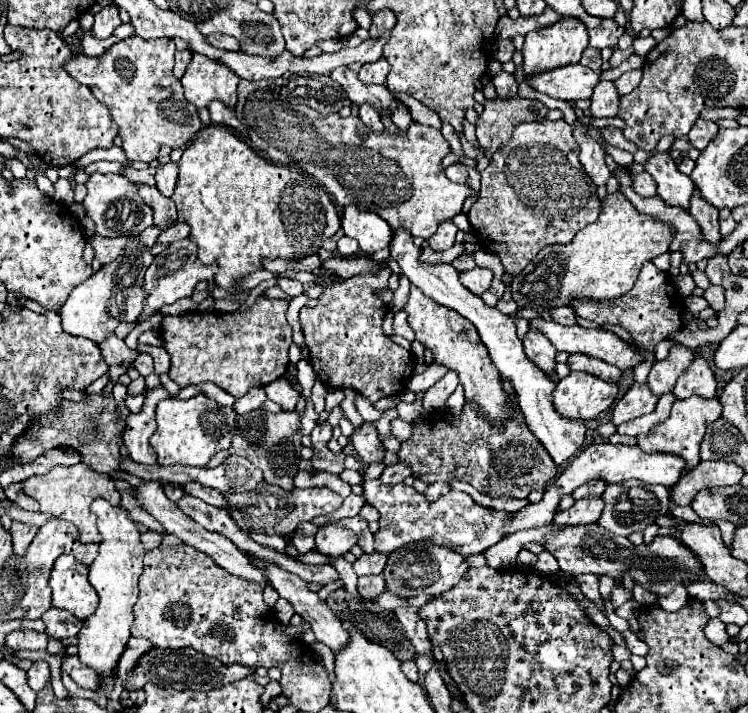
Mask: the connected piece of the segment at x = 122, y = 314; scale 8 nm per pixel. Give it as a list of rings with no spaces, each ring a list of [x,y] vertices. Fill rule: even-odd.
[[[129,241],[115,261],[103,265],[85,283],[77,285],[71,291],[65,305],[61,307],[65,333],[81,335],[95,343],[101,343],[109,333],[115,331],[119,323],[135,323],[147,299],[147,293],[143,291],[143,277],[153,259],[155,255],[151,253],[151,247],[145,247],[141,241]]]

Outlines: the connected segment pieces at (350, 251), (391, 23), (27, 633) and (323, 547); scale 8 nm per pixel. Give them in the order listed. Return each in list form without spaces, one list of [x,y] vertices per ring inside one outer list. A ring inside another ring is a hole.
[[[341,237],[337,241],[337,251],[339,251],[341,257],[353,257],[359,251],[359,245],[351,237]]]
[[[381,9],[377,13],[373,13],[373,25],[369,29],[371,37],[381,37],[381,33],[385,33],[385,29],[393,29],[395,27],[395,13],[391,9]]]
[[[23,629],[23,631],[13,631],[5,637],[5,645],[13,651],[21,651],[21,649],[45,649],[47,647],[47,635],[45,633],[37,633],[31,629]]]
[[[327,525],[317,531],[315,541],[317,549],[325,555],[345,555],[357,543],[357,537],[351,529],[341,525]]]

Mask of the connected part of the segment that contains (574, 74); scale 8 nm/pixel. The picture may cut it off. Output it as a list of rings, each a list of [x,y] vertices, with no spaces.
[[[577,63],[555,67],[543,73],[531,73],[531,77],[525,77],[525,81],[535,91],[545,93],[553,99],[579,101],[591,97],[593,87],[599,83],[599,71],[595,73],[589,67]]]

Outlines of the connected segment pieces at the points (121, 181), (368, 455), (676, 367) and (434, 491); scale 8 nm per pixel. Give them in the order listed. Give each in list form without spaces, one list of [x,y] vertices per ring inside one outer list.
[[[93,173],[87,181],[87,197],[83,199],[85,213],[95,221],[97,235],[101,237],[129,237],[139,235],[147,227],[153,225],[153,211],[141,201],[137,193],[137,185],[127,181],[121,173],[101,175]]]
[[[363,423],[363,427],[352,434],[351,443],[353,443],[353,449],[355,449],[357,457],[365,465],[371,465],[373,461],[383,459],[385,449],[383,449],[383,445],[379,441],[377,431],[373,429],[373,423]]]
[[[673,345],[667,359],[653,363],[649,377],[647,377],[649,389],[657,395],[673,391],[673,385],[675,385],[677,377],[687,369],[689,359],[693,359],[691,349],[685,349],[681,345]]]
[[[431,483],[427,489],[425,489],[425,493],[423,493],[423,497],[427,499],[427,501],[437,501],[441,495],[445,495],[445,493],[449,493],[449,485],[447,483]]]

